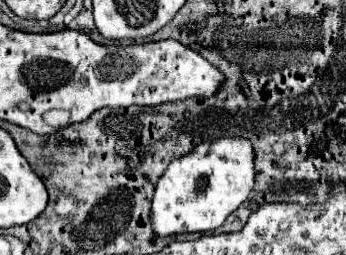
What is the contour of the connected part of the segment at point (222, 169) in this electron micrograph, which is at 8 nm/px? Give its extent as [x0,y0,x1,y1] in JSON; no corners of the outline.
[152,137,254,235]

